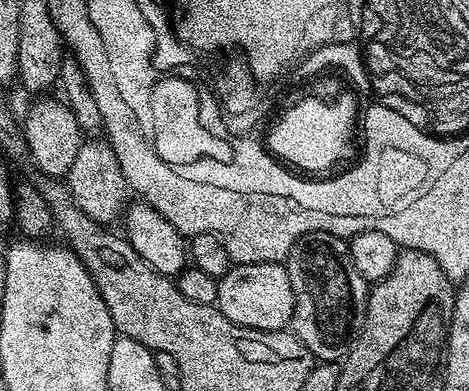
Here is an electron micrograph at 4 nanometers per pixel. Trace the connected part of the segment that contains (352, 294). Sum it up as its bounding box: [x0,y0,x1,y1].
[284,231,367,363]

